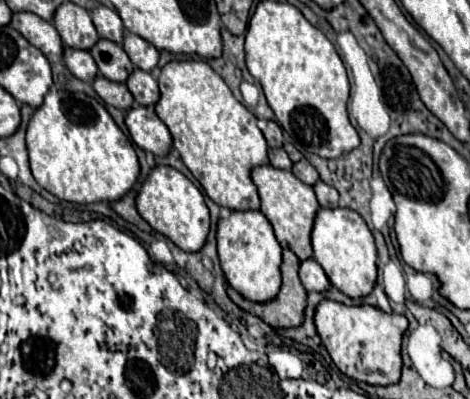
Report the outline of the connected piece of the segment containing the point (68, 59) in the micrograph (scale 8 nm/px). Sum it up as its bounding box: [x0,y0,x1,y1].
[63,47,99,81]

